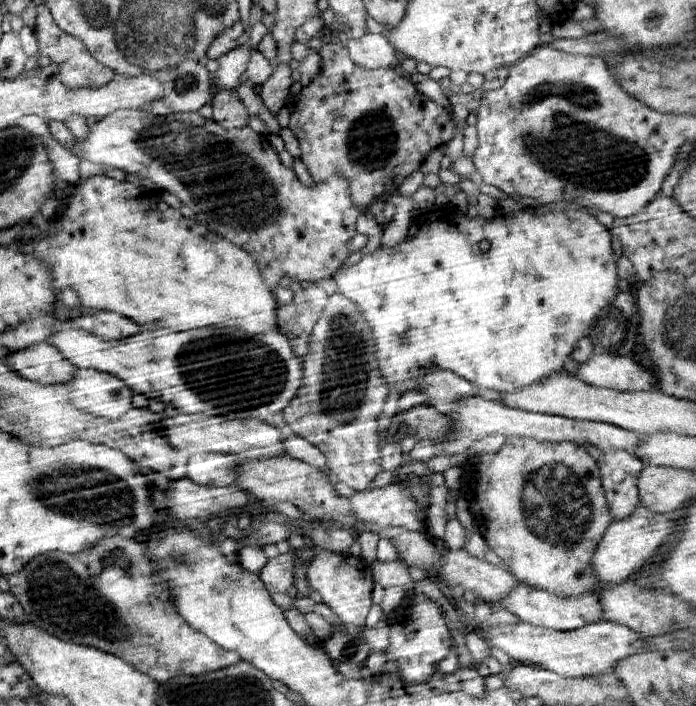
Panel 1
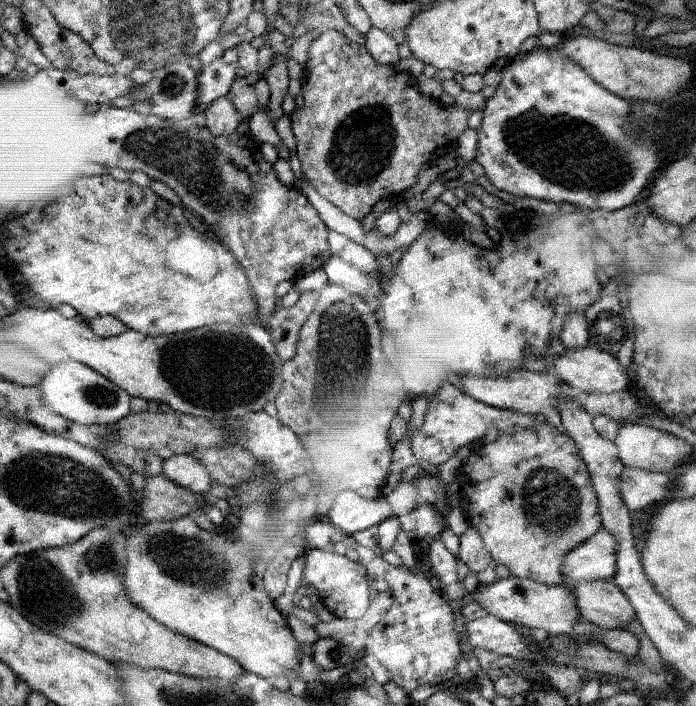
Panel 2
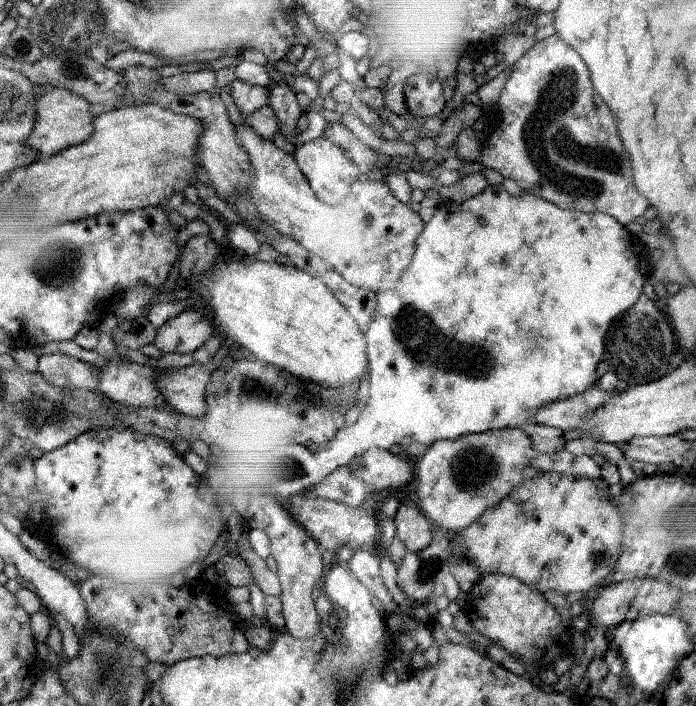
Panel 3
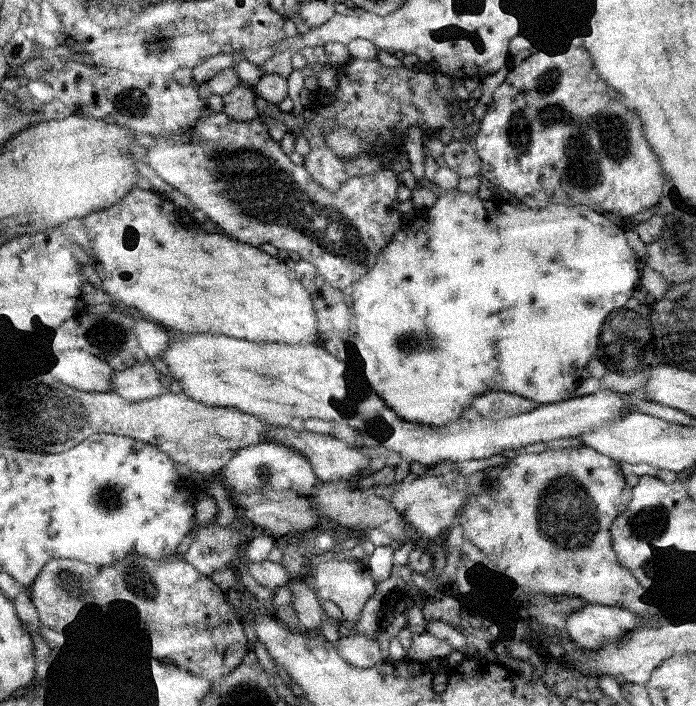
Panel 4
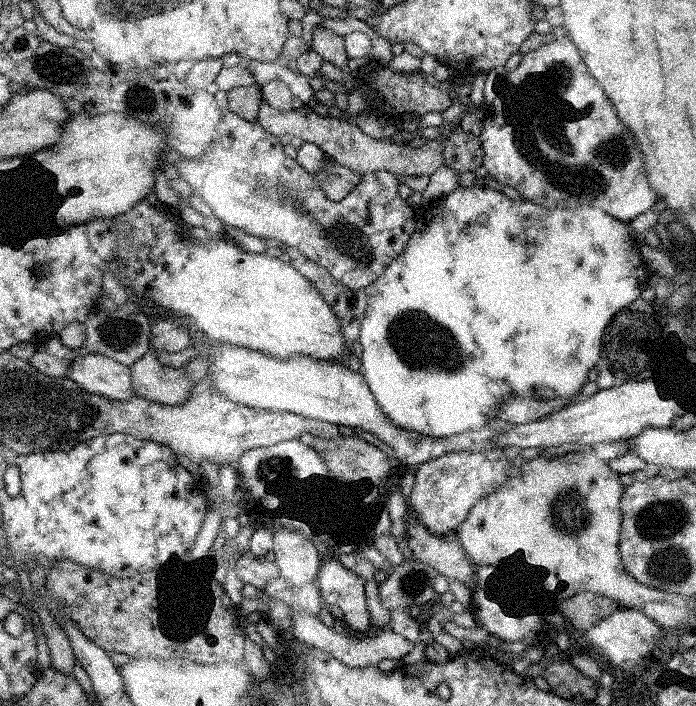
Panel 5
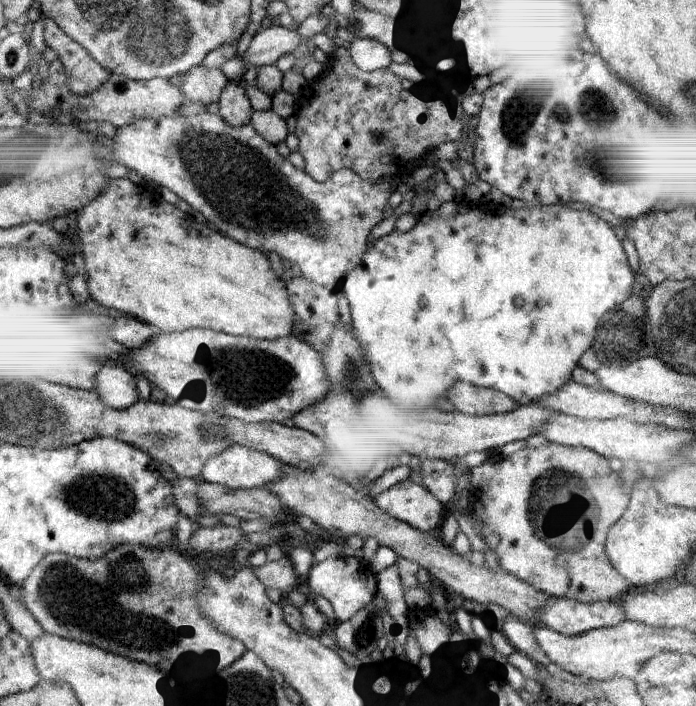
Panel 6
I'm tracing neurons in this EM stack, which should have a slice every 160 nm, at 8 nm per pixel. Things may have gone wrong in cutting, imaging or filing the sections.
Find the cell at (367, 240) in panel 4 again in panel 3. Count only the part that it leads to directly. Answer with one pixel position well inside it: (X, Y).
(369, 239)

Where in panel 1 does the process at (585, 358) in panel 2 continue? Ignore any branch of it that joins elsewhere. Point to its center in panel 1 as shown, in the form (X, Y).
(617, 373)

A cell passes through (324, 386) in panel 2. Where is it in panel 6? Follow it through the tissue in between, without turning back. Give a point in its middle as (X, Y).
(336, 420)

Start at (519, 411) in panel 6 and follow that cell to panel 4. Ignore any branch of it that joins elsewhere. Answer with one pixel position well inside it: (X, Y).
(276, 382)

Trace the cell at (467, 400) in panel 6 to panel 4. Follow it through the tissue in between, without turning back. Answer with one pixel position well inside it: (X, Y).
(497, 406)

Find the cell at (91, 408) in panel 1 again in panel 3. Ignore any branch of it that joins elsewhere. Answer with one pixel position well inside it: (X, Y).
(185, 389)

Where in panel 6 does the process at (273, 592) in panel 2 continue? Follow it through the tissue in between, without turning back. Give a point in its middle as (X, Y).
(279, 575)

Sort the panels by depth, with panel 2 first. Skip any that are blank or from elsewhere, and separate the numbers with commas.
2, 1, 6, 4, 5, 3

